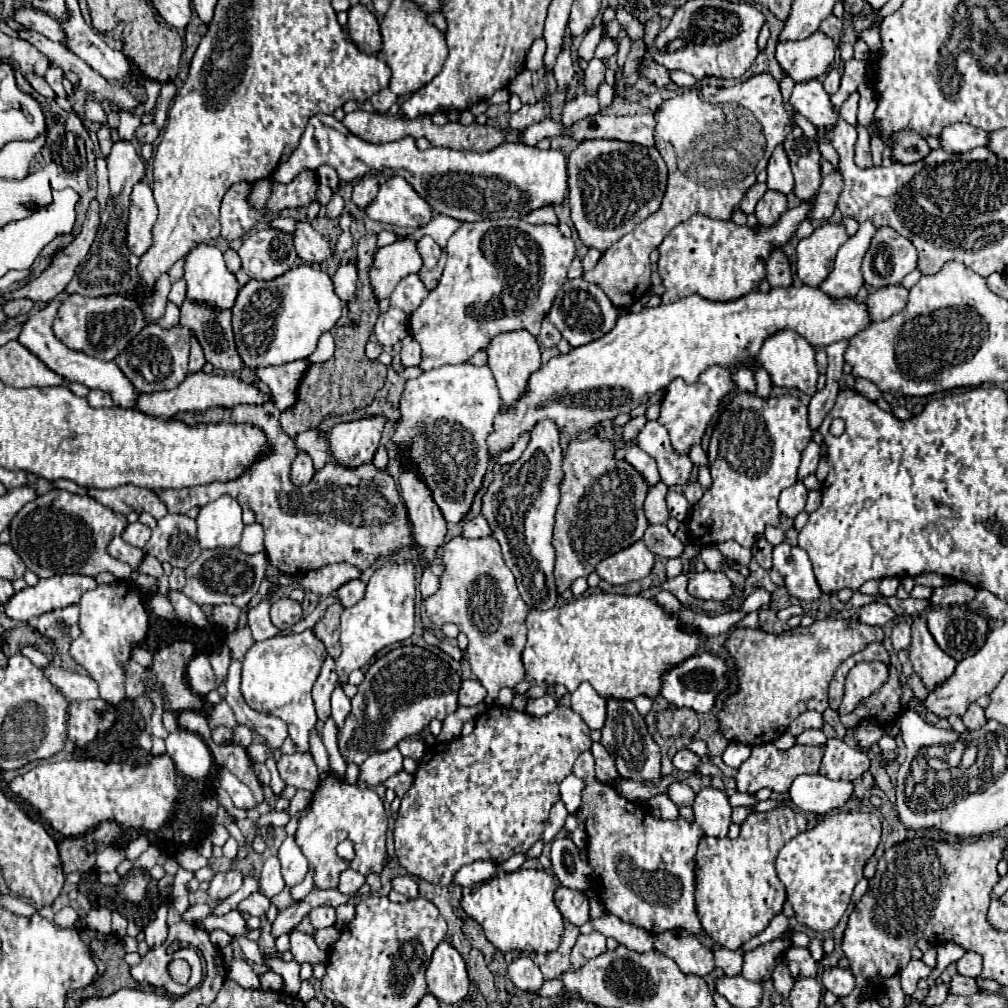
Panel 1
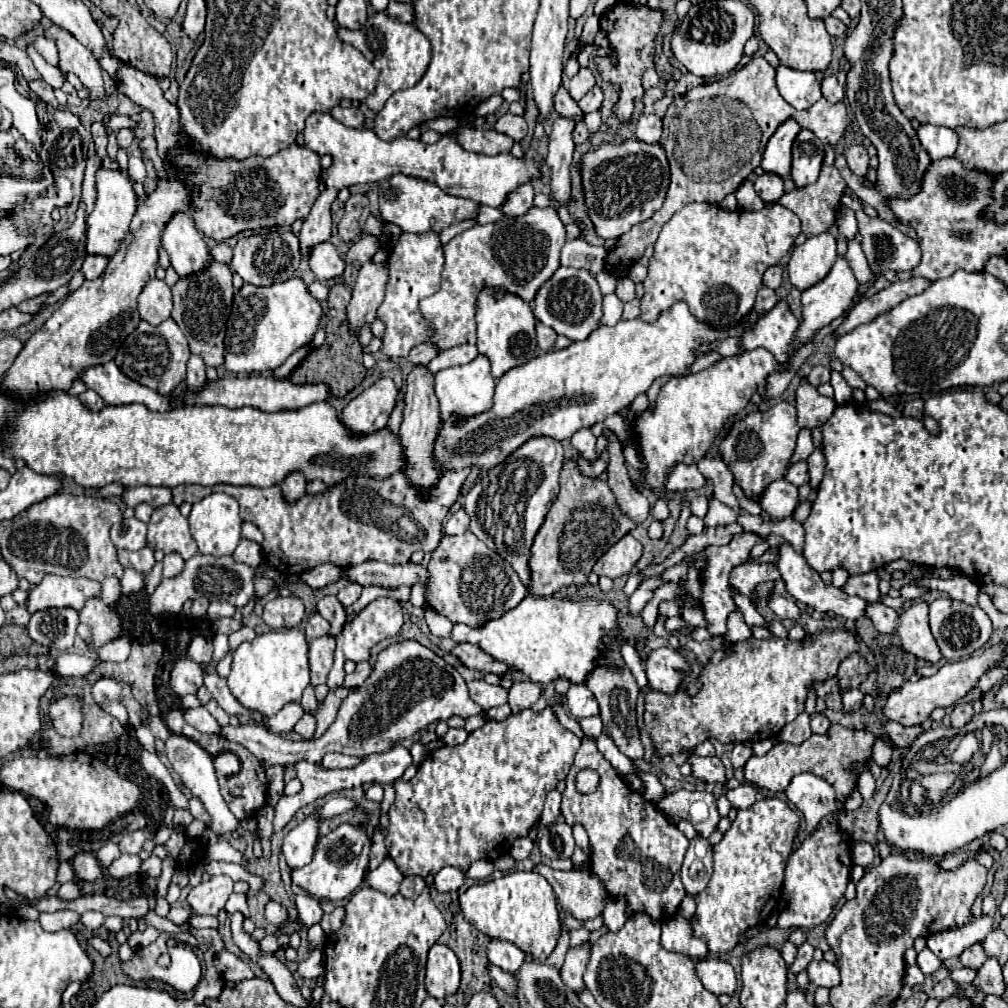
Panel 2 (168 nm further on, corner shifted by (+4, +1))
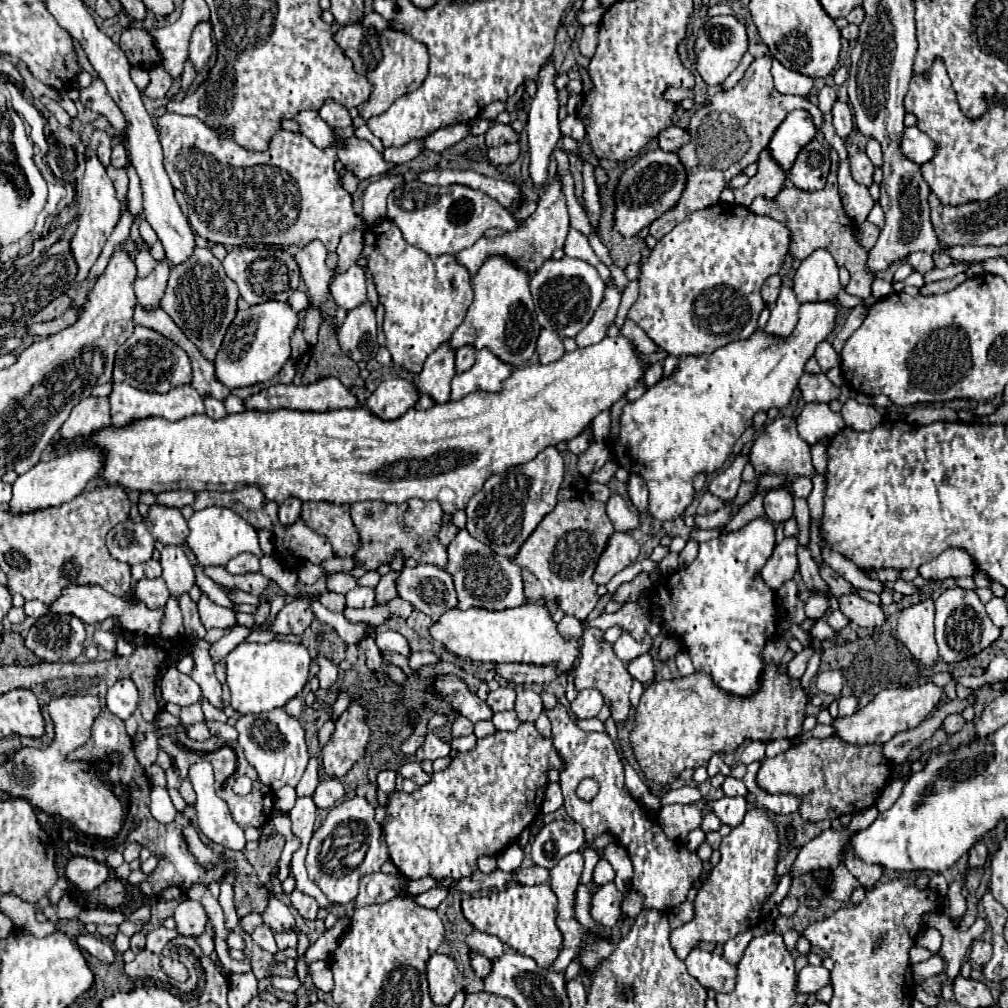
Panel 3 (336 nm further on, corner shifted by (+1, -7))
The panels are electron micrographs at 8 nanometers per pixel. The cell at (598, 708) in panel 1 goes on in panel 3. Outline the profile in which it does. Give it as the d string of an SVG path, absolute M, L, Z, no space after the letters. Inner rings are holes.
M582 690L576 696L576 700L570 704L570 710L572 710L572 714L578 720L584 720L584 718L598 716L602 706L604 706L604 700L602 700L600 692L596 692L596 690Z

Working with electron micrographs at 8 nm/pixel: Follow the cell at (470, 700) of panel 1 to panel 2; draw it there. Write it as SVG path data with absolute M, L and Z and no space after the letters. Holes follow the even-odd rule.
M473 680L467 684L471 698L487 712L493 706L501 706L507 702L507 690L503 686L487 684L485 680Z

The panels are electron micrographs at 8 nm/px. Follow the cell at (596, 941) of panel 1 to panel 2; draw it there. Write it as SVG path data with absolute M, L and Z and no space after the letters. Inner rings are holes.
M589 946L569 948L563 968L561 968L561 978L573 992L581 992L585 988L583 972L585 972L587 960L589 960Z

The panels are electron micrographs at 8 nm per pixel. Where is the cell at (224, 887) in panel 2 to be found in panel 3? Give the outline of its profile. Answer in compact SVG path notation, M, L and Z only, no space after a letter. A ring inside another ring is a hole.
M184 898L180 906L174 912L174 920L178 924L178 932L182 936L198 936L206 930L208 924L208 914L204 906L198 900L188 900Z

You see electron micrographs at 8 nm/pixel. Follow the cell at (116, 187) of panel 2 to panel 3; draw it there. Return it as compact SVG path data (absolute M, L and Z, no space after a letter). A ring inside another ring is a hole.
M92 156L86 162L86 172L84 172L84 180L82 180L82 196L78 200L80 226L78 226L78 232L72 236L72 254L76 256L76 264L78 264L78 276L76 276L74 286L78 286L80 282L86 280L90 268L98 260L106 240L110 238L110 234L114 232L114 228L120 220L120 210L122 210L122 204L116 198L114 182L108 178L106 168L100 164L100 160L96 156Z

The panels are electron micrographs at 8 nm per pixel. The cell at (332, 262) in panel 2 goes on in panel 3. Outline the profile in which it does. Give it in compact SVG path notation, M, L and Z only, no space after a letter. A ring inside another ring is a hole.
M352 266L346 272L334 270L330 280L330 294L340 308L352 310L366 300L366 278L360 266Z

